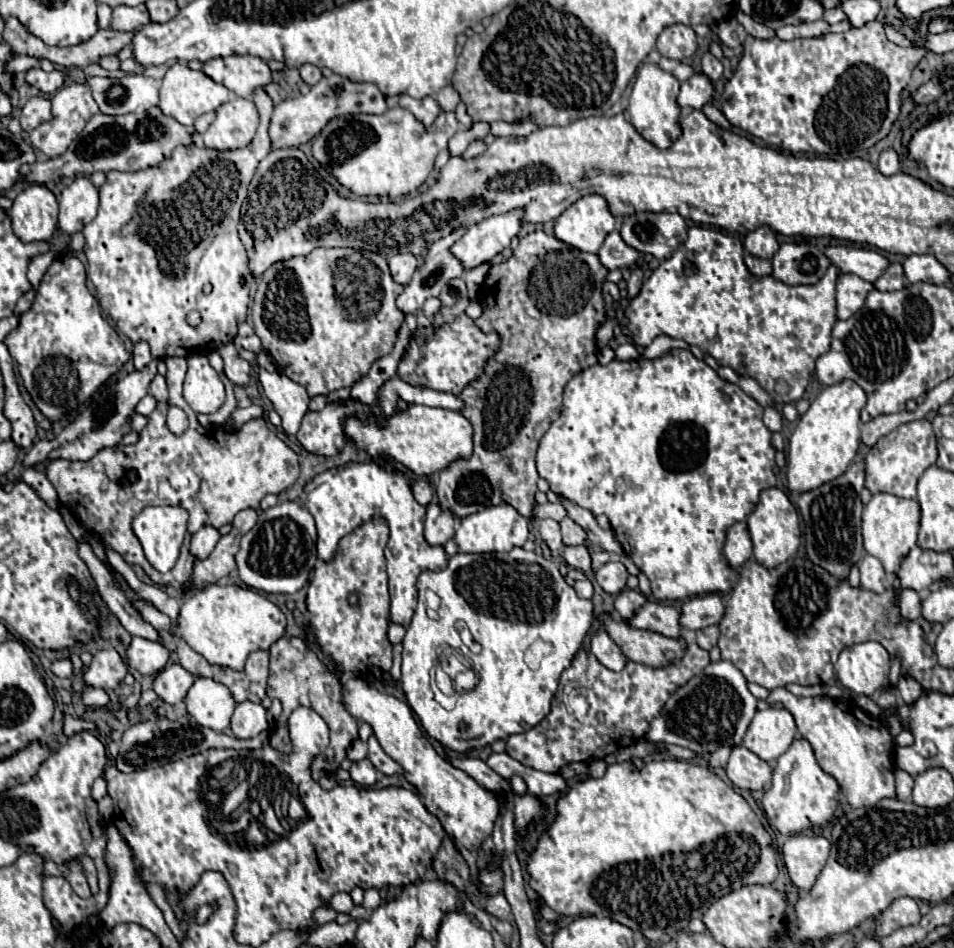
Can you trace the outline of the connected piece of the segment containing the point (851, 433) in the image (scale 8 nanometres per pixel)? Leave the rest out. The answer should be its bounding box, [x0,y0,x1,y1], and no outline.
[788,379,866,493]

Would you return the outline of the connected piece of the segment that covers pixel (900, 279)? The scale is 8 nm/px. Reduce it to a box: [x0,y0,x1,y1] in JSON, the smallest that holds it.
[874,263,904,291]

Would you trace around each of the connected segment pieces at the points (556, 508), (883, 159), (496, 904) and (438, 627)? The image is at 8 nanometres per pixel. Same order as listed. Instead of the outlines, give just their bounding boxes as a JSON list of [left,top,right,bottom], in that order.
[[536,503,566,521],[878,149,900,175],[484,893,512,919],[400,547,594,751]]

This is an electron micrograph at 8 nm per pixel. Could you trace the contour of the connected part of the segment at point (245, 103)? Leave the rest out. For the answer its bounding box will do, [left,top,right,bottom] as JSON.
[204,99,258,151]

